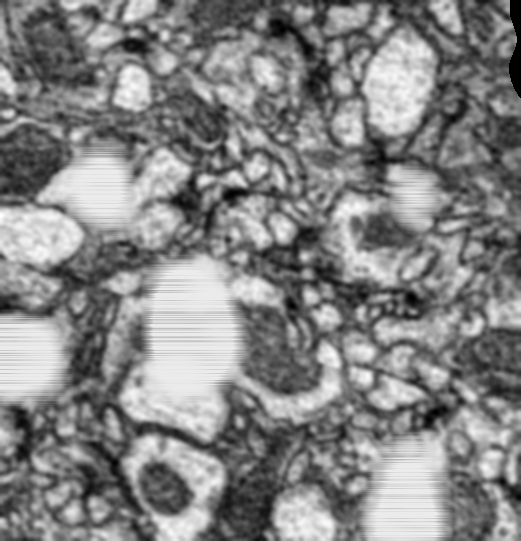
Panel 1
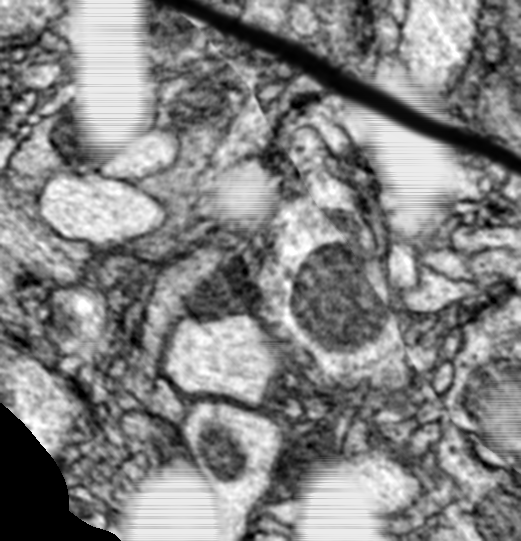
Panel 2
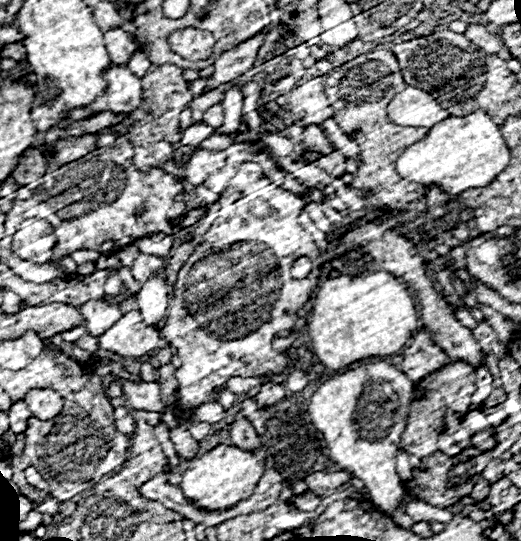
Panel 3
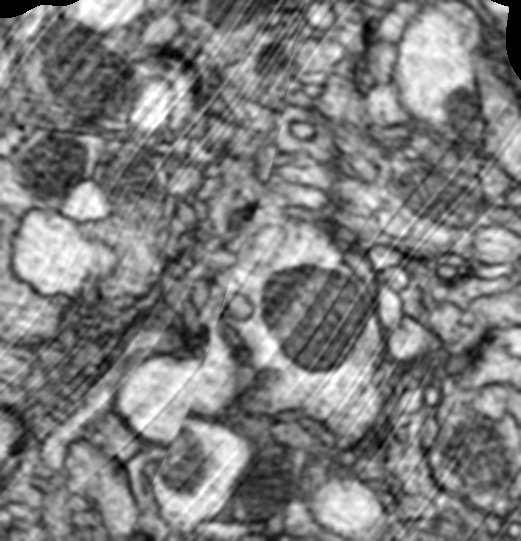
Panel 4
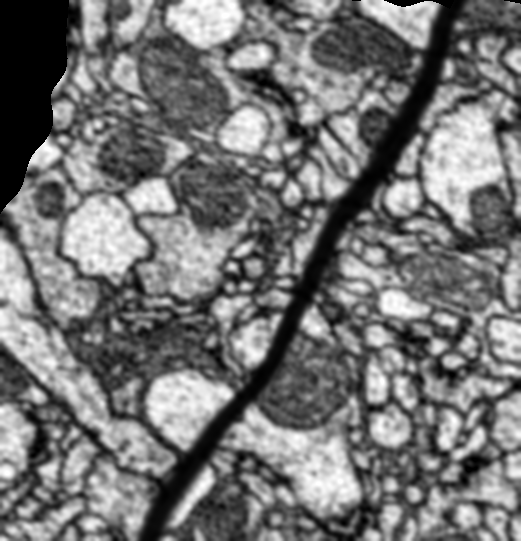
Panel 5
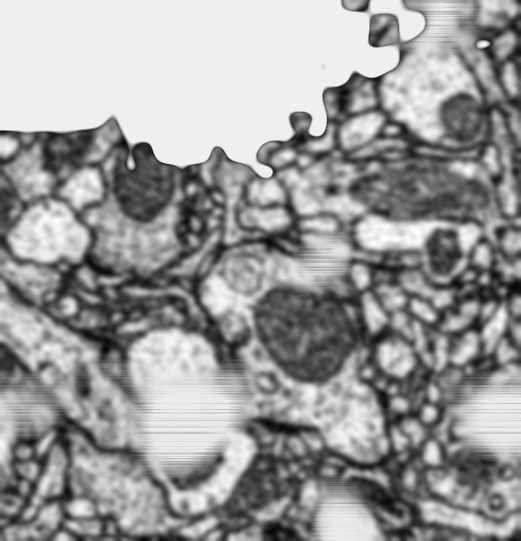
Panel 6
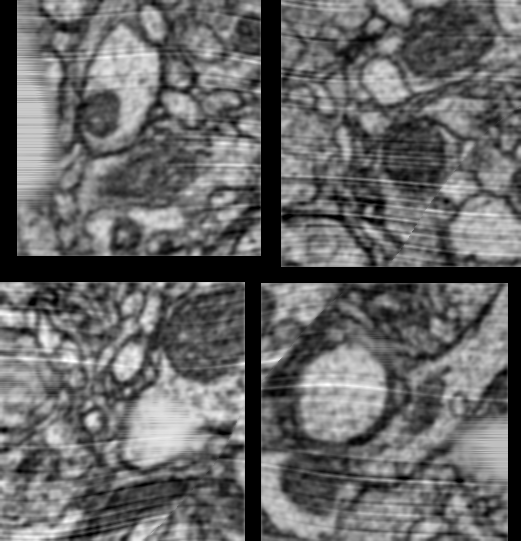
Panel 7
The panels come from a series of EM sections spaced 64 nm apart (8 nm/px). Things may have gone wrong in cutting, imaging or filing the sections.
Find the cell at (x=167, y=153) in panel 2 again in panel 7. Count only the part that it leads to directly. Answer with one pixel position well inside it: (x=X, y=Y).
(x=455, y=185)

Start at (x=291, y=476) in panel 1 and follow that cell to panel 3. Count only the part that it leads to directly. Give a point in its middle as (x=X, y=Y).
(x=242, y=434)

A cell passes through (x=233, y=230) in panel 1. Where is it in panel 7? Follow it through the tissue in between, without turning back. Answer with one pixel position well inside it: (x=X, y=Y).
(x=204, y=342)

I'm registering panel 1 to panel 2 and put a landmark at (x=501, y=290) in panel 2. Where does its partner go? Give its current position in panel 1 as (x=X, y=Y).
(x=450, y=398)

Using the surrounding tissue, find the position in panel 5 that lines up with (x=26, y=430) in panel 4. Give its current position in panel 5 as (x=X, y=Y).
(x=50, y=437)

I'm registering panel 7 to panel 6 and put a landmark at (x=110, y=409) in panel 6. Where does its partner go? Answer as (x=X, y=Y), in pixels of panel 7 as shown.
(x=400, y=437)

